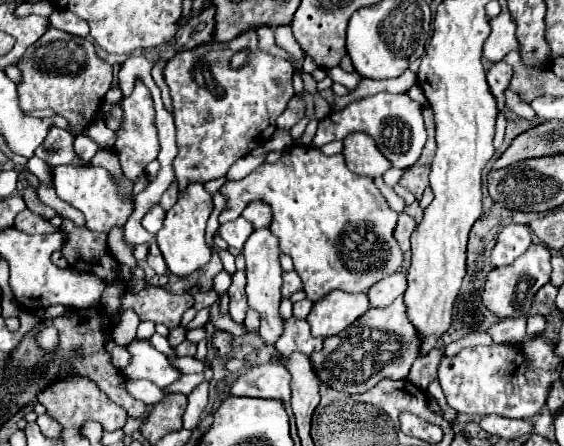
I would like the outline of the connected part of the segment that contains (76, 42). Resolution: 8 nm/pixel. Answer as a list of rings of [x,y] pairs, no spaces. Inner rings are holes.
[[[50,27],[18,61],[24,79],[18,85],[22,109],[54,109],[80,131],[94,121],[106,91],[112,87],[112,65],[96,55],[92,41]]]

